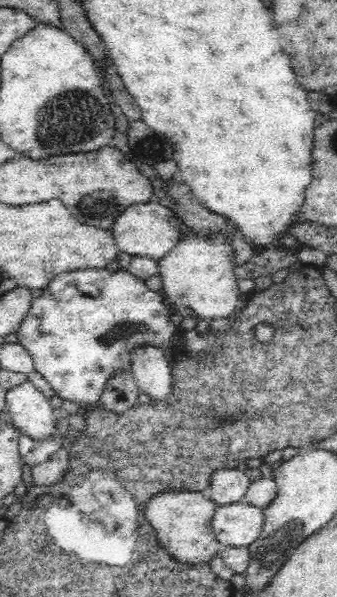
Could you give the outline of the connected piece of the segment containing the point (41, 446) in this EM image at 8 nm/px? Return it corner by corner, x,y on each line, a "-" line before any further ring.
56,413
57,434
50,439
38,441
30,437
19,438
19,454
24,464
34,467
48,461
62,447
62,435
68,432
68,419

